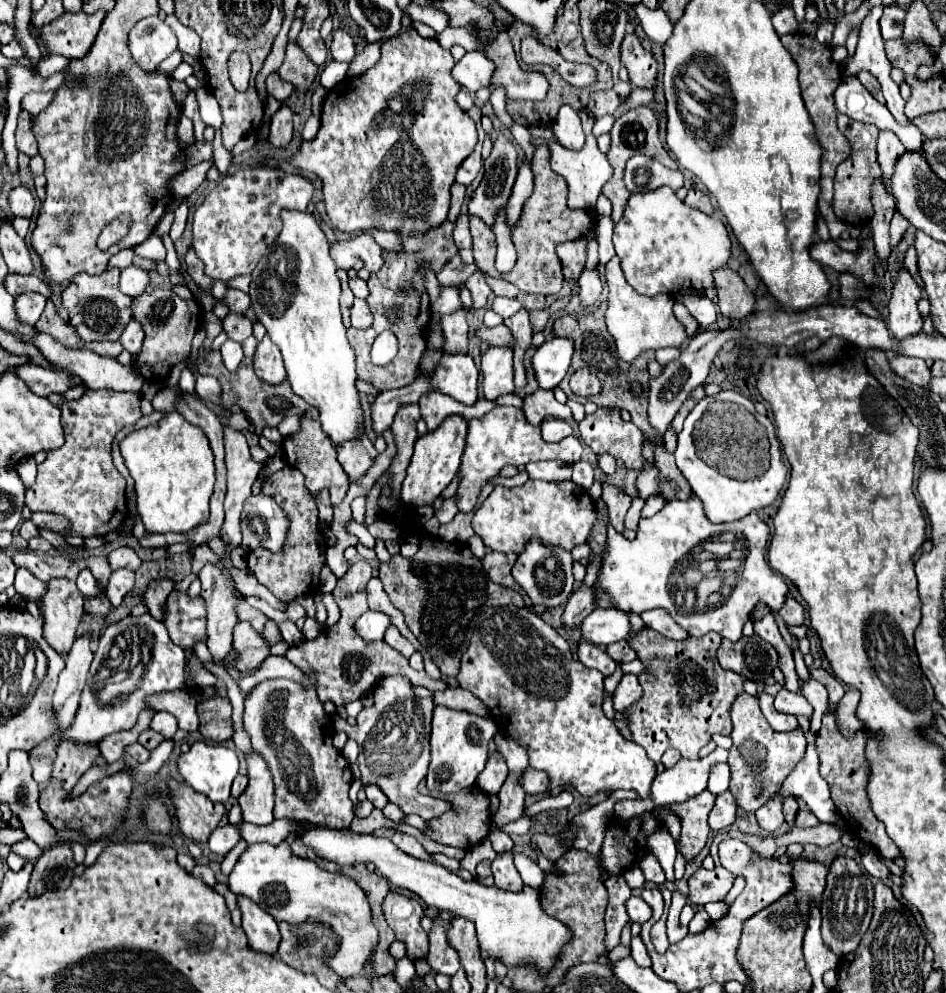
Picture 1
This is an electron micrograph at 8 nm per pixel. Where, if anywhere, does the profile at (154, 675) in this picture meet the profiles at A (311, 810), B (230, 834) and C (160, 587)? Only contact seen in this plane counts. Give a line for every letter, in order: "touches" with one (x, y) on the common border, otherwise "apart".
A: apart
B: apart
C: touches (154, 617)

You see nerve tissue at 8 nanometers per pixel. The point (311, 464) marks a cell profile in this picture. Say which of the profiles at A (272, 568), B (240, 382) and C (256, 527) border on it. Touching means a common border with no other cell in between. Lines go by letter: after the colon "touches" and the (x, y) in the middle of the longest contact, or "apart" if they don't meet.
A: touches (302, 474)
B: touches (308, 417)
C: apart

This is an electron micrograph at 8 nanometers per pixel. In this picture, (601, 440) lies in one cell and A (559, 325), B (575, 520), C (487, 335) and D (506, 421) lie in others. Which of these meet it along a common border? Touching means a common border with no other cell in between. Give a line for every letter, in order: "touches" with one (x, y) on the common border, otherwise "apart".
A: touches (638, 428)
B: apart
C: apart
D: touches (579, 438)

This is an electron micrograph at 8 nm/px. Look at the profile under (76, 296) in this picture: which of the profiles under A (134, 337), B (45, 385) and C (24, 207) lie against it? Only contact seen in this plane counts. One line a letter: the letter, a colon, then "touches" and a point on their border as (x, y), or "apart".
A: touches (122, 333)
B: apart
C: apart

